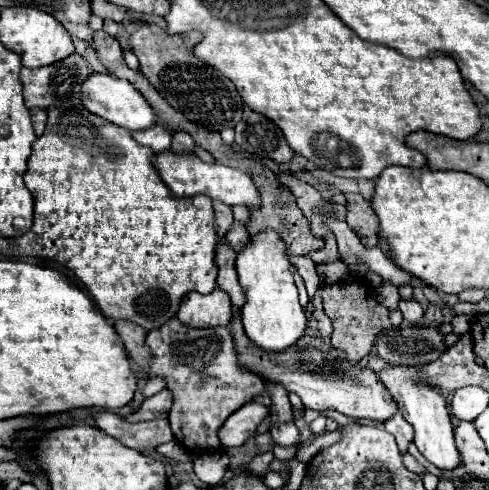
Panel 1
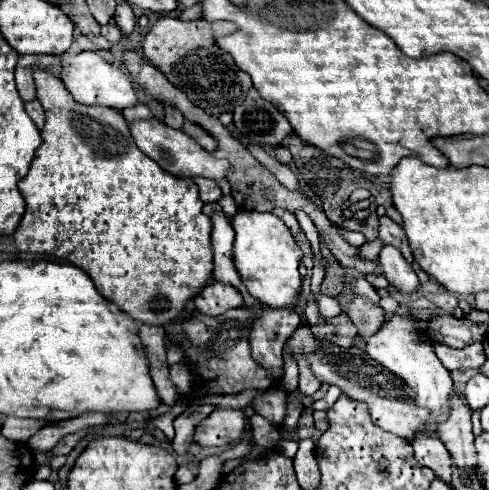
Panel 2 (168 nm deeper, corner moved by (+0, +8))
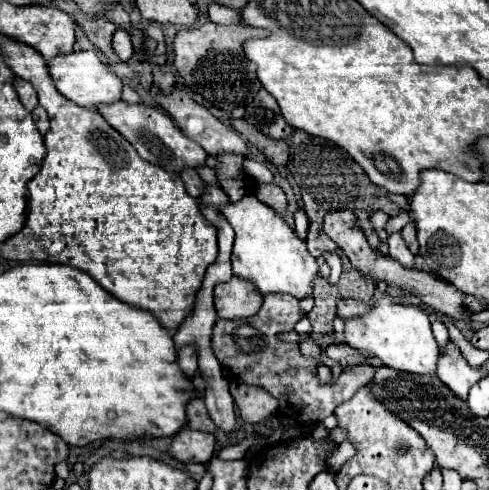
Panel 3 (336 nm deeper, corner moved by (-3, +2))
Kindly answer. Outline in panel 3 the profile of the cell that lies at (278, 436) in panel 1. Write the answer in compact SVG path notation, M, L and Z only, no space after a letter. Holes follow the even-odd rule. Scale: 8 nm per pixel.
M232 382L230 384L230 394L232 394L232 398L238 406L240 416L250 424L272 418L278 410L276 398L272 398L260 386L248 386L244 382Z

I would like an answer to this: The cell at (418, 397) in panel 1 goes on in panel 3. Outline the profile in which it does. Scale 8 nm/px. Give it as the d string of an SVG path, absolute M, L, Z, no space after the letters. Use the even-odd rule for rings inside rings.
M390 298L370 302L370 310L364 316L344 320L344 338L352 348L374 352L386 366L414 374L434 374L438 360L438 344L430 330L428 314L418 306L404 306Z

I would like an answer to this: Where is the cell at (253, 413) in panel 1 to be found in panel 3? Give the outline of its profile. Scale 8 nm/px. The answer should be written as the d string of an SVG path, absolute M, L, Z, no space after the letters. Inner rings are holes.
M184 428L174 436L168 448L168 456L184 464L186 462L206 464L214 456L214 446L216 446L216 438L212 434Z

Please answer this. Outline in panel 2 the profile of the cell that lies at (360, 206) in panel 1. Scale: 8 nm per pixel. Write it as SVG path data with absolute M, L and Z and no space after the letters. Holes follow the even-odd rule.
M387 216L379 218L379 240L383 244L391 244L395 248L401 250L401 254L405 256L405 260L411 264L413 262L413 254L409 252L409 244L405 238L405 232L401 230L401 226L397 226L393 220L389 220Z

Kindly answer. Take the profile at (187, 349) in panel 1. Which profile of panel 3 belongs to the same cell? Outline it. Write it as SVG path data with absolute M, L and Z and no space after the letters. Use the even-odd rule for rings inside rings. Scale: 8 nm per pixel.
M268 294L268 296L264 296L264 304L262 304L262 308L260 308L260 312L258 312L256 316L242 318L242 320L216 320L214 330L212 330L212 350L214 350L216 358L218 358L224 366L228 366L228 368L232 370L232 374L234 374L238 380L242 380L242 382L246 382L246 384L256 384L256 386L262 386L264 390L268 390L268 392L278 400L278 412L280 412L280 414L292 418L292 412L294 412L294 408L296 408L296 410L298 410L298 414L296 414L298 418L292 418L292 420L294 420L298 426L308 426L308 424L312 424L312 422L322 422L326 416L334 414L336 406L340 406L342 402L346 402L348 398L352 398L354 392L356 392L360 386L368 384L368 382L374 378L376 368L374 368L372 364L362 362L362 364L356 364L356 366L344 370L336 380L332 378L332 380L326 382L326 384L320 382L318 372L316 372L318 360L316 360L316 358L310 358L310 356L302 356L298 344L290 344L290 342L278 340L278 334L294 330L294 324L304 316L304 314L300 312L300 304L298 304L298 302L300 302L300 300L294 298L294 296L290 296L290 294Z

